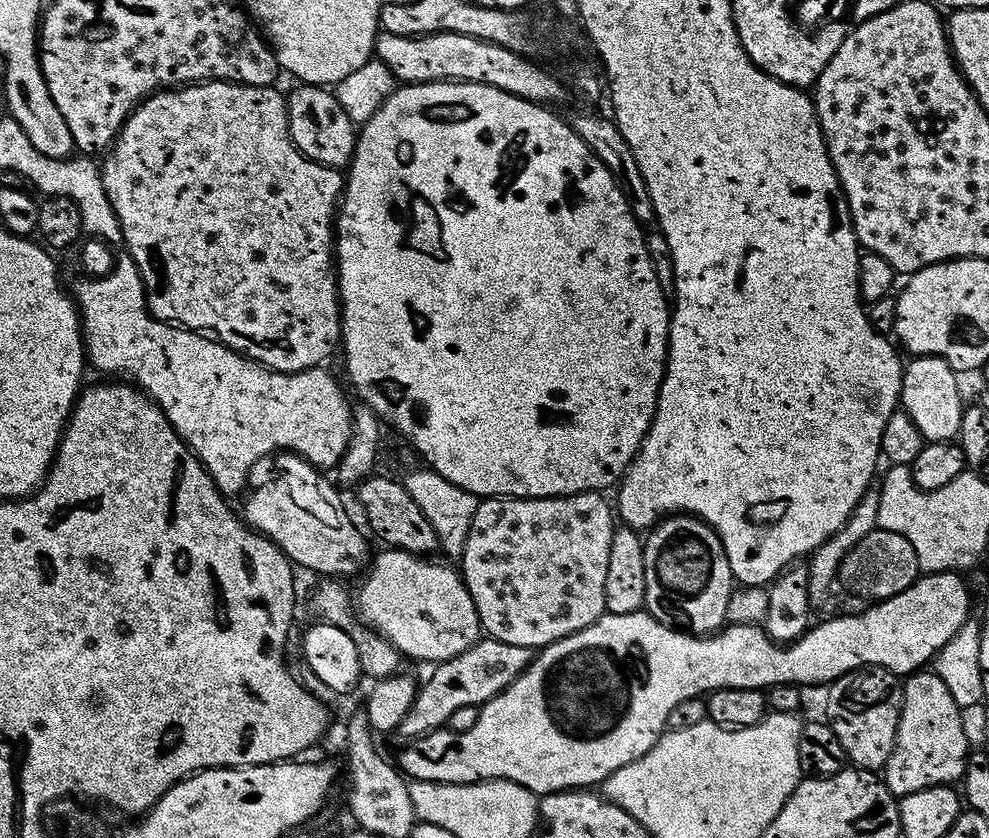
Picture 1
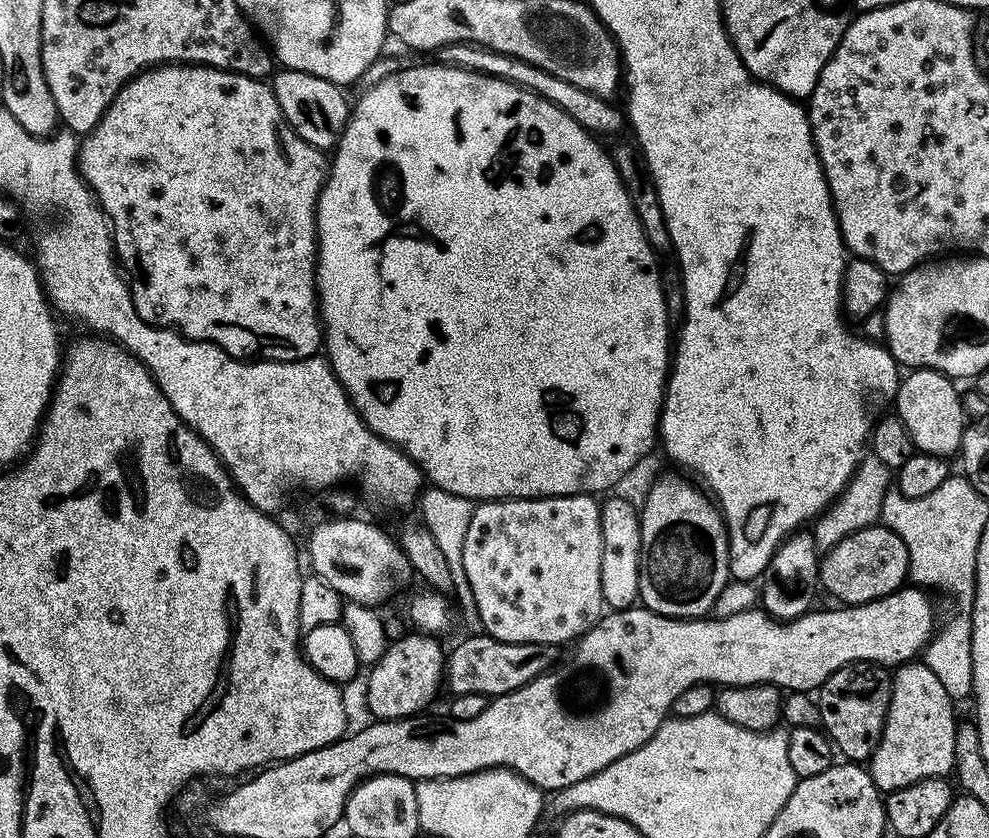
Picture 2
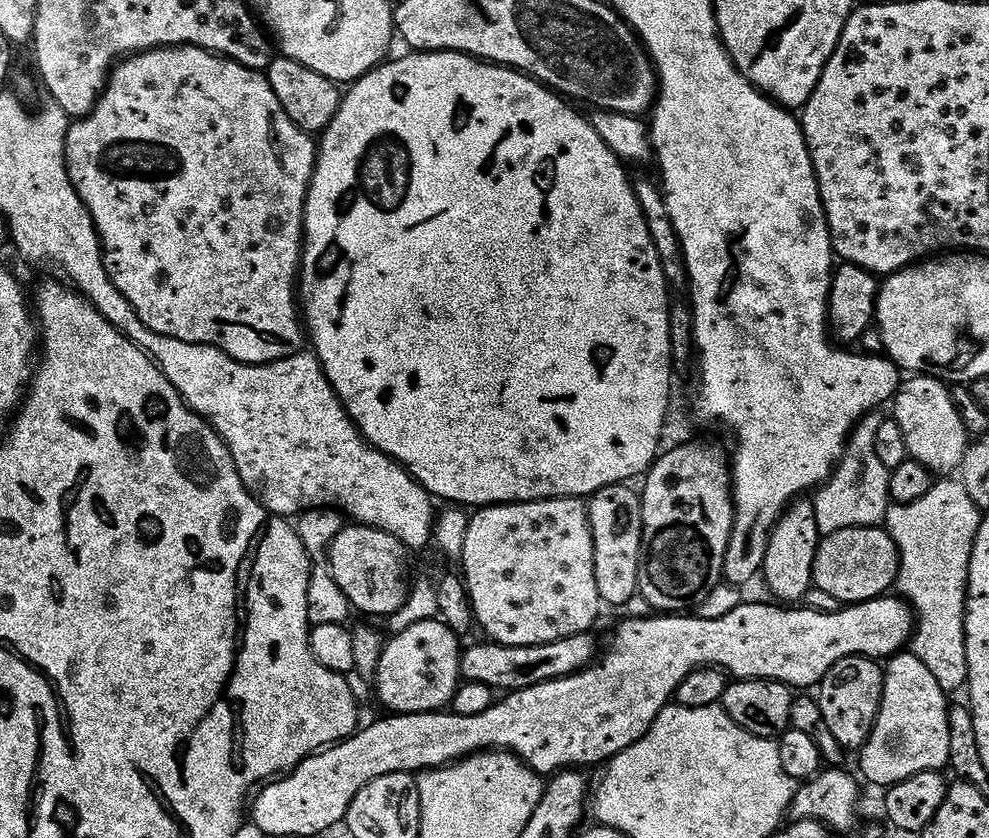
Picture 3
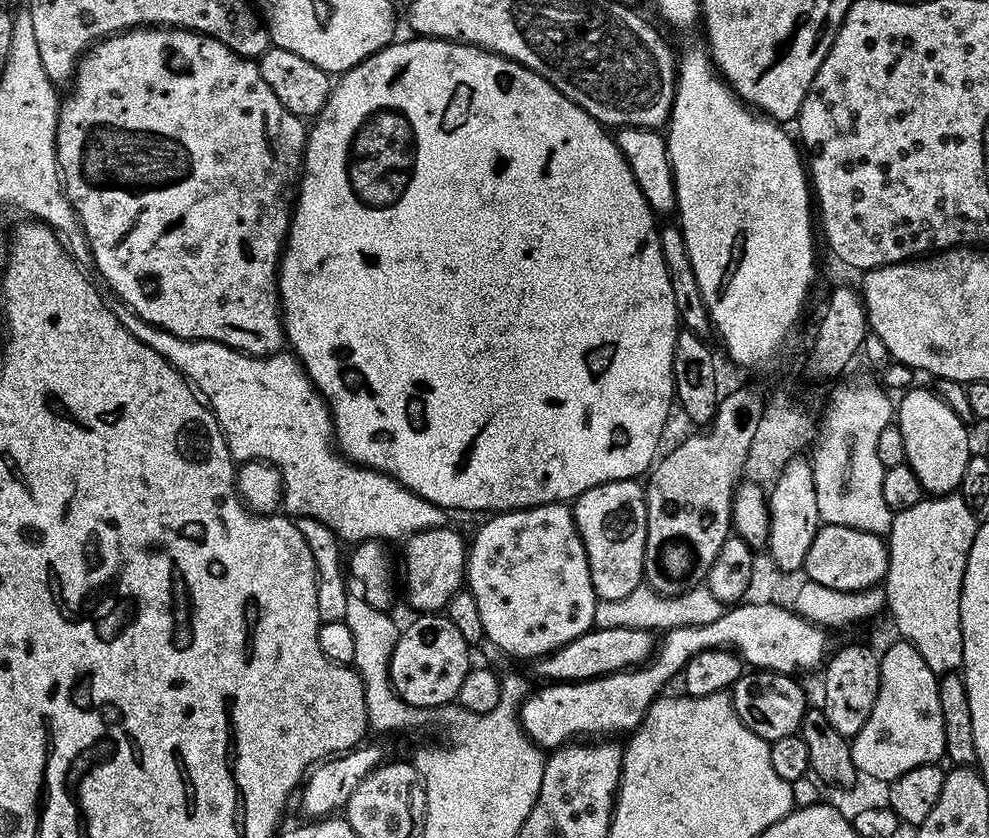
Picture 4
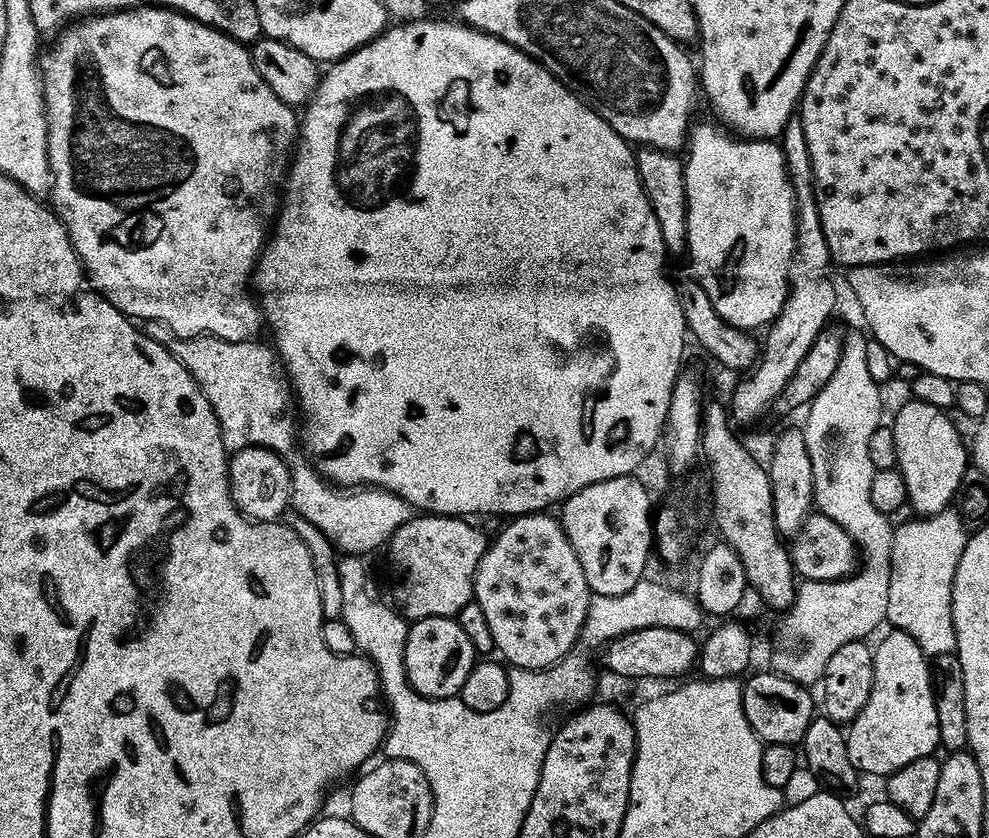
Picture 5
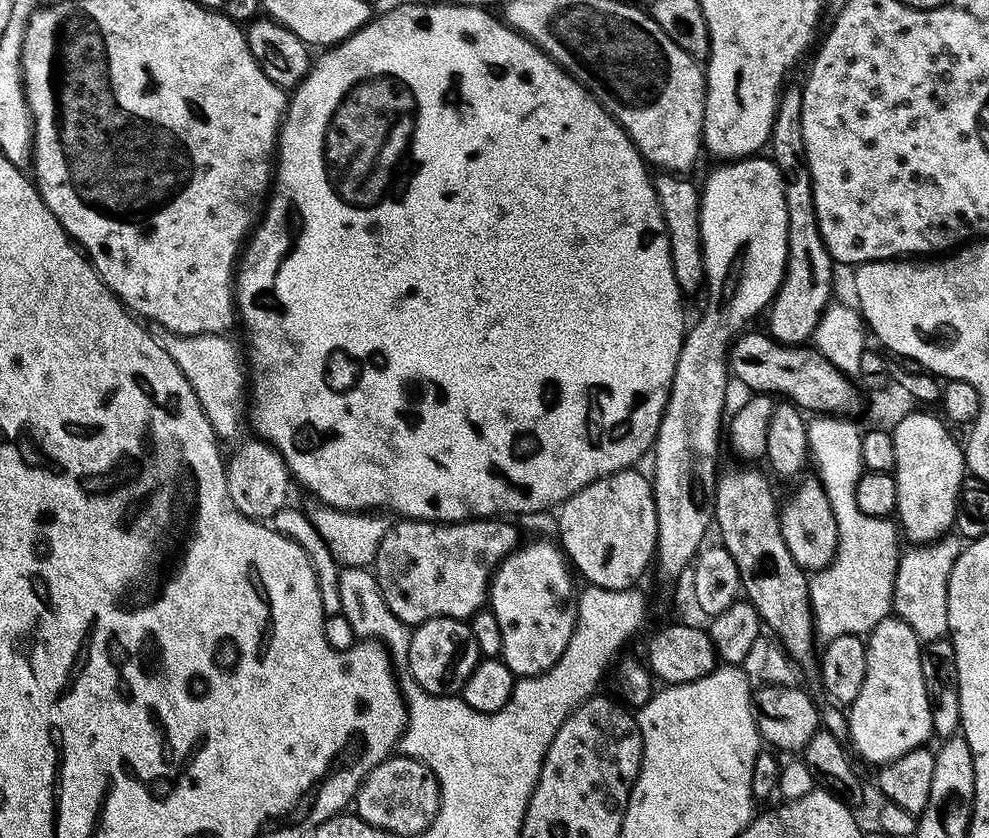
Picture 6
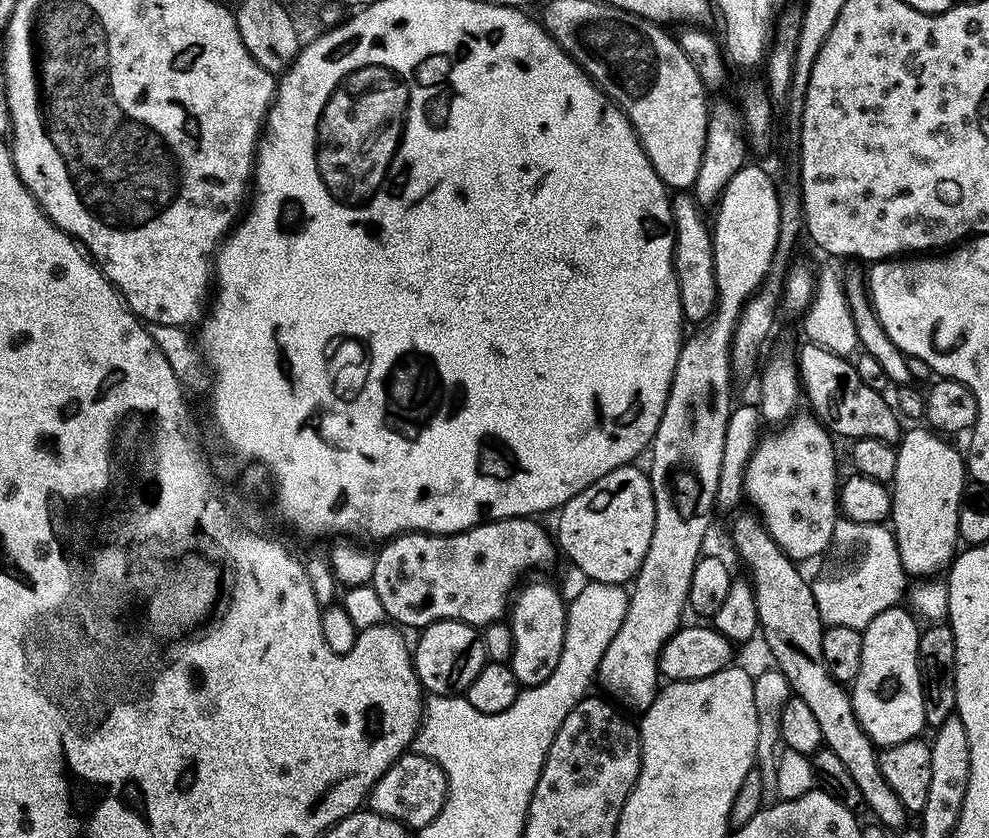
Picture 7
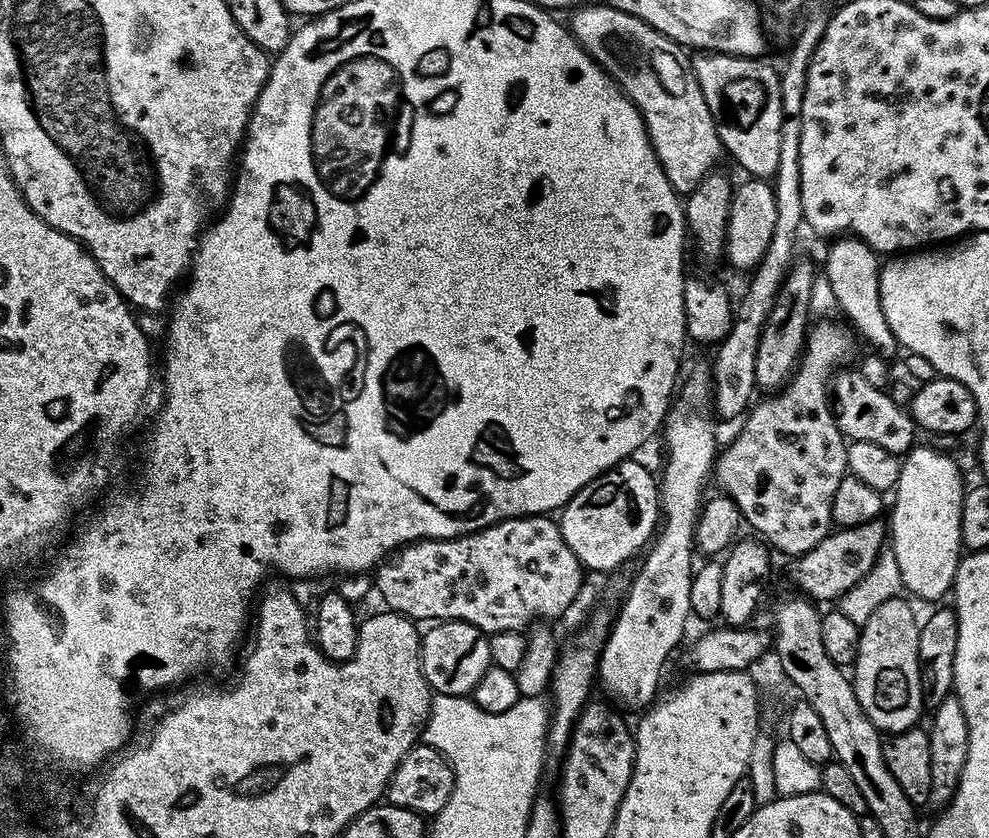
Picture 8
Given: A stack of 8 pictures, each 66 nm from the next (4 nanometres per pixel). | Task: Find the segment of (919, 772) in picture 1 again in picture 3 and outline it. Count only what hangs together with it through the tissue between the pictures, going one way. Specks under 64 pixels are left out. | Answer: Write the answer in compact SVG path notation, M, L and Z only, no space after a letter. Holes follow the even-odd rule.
M911 650L893 652L883 665L882 702L866 742L858 750L859 775L869 784L887 786L910 778L922 770L940 770L950 754L949 697L938 686L938 678L926 670Z

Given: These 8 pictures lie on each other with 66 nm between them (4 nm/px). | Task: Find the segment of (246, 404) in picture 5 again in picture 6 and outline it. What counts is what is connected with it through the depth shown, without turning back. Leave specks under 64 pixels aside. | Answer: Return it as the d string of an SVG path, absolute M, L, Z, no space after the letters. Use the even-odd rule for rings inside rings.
M149 323L147 329L154 342L174 358L186 382L198 394L198 402L202 402L202 410L206 410L206 418L210 418L217 437L221 441L234 439L240 432L240 403L246 400L246 360L240 357L239 346L224 334L183 336L154 323Z

